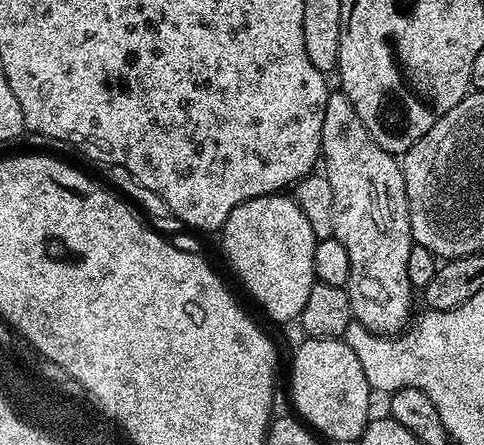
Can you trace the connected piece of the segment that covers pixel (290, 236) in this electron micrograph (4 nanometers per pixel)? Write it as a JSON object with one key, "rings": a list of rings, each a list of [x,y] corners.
{"rings":[[[288,194],[259,196],[242,202],[226,218],[222,229],[224,236],[224,256],[230,267],[236,271],[244,288],[264,307],[264,312],[272,320],[295,321],[302,314],[302,306],[306,306],[306,298],[312,287],[318,283],[314,274],[314,250],[316,235],[310,230],[310,222],[306,222],[306,214],[296,205],[295,199]]]}

